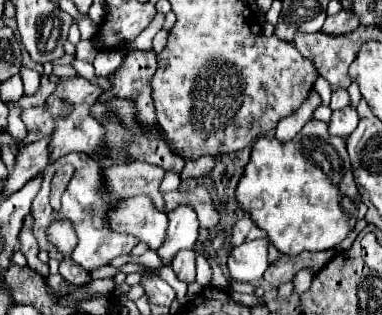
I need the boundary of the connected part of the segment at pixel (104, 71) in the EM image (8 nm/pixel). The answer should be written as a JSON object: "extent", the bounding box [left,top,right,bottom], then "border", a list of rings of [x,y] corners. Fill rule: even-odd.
{"extent":[93,50,125,76],"border":[[[103,50],[103,52],[97,52],[97,58],[93,60],[97,76],[113,74],[121,66],[123,56],[125,56],[123,50]]]}

